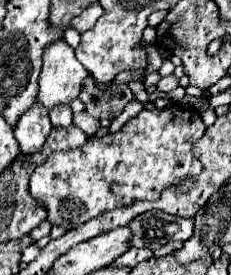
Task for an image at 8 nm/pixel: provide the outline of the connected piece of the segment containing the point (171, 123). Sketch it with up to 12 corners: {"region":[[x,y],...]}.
{"region":[[182,106],[54,152],[30,176],[52,226],[158,200],[202,172]]}

